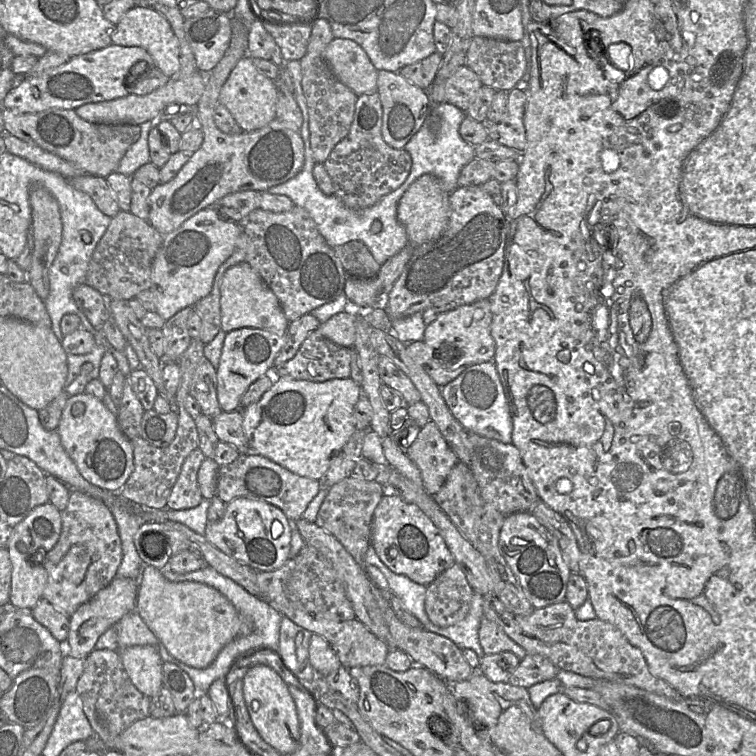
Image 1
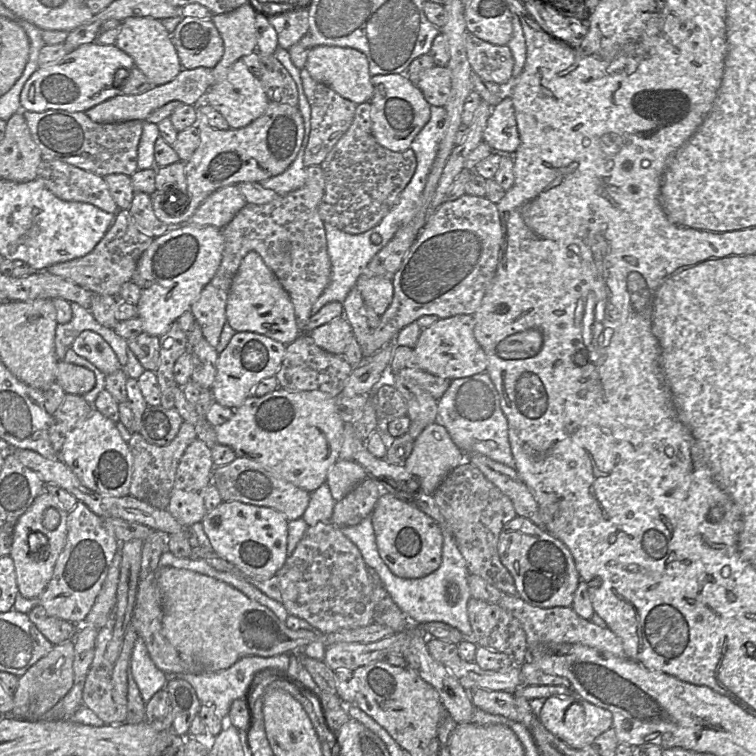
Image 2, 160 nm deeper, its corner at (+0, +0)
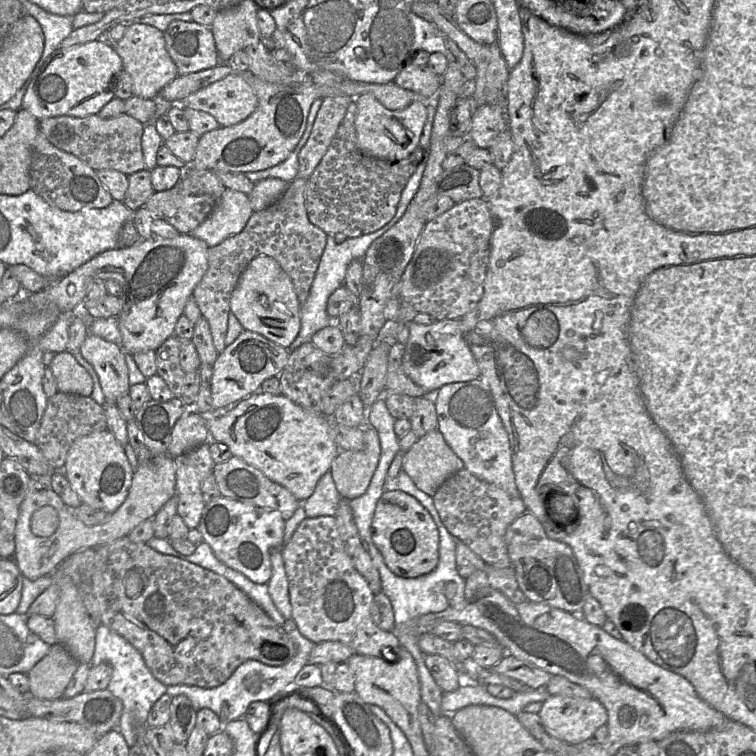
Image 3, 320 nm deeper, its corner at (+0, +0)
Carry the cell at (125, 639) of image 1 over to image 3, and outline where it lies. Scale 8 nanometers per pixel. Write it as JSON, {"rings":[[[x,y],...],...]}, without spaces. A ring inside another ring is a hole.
{"rings":[[[103,624],[96,628],[95,648],[90,664],[91,666],[97,666],[100,663],[107,663],[112,669],[108,689],[121,700],[123,705],[117,729],[125,738],[128,746],[134,750],[136,749],[139,731],[146,729],[150,709],[166,692],[167,686],[152,675],[143,657],[130,642]]]}

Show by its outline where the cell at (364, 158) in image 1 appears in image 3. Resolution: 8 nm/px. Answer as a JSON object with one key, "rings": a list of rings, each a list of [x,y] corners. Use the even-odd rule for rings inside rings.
{"rings":[[[353,99],[327,152],[308,179],[305,207],[309,221],[328,235],[341,233],[346,237],[358,237],[377,231],[395,215],[401,194],[418,164],[424,158],[419,146],[405,159],[389,161],[363,153],[357,145],[355,120],[357,106]]]}

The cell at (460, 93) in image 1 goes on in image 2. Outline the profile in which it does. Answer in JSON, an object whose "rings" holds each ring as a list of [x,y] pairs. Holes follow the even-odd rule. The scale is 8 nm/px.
{"rings":[[[434,66],[407,77],[431,106],[444,107],[451,90],[451,75],[446,66]]]}

